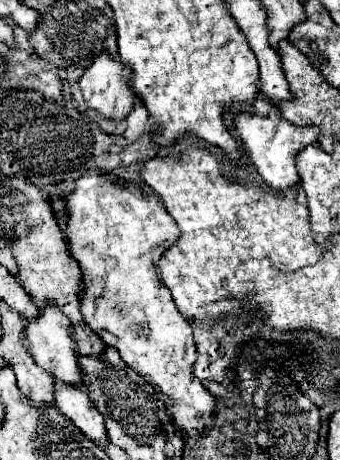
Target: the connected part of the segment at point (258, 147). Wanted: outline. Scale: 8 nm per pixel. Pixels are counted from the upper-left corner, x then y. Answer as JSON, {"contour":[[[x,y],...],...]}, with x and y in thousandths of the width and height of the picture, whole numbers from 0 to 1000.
{"contour":[[[703,248],[691,257],[691,287],[715,309],[721,330],[732,335],[744,361],[756,365],[756,374],[768,378],[768,387],[785,396],[785,404],[797,404],[815,417],[844,417],[856,409],[885,404],[885,383],[874,374],[868,361],[868,343],[874,335],[938,309],[944,283],[938,274],[868,274],[856,265],[844,265],[838,257],[821,261],[797,261],[797,257],[774,257],[774,252],[744,252],[744,248]]]}

